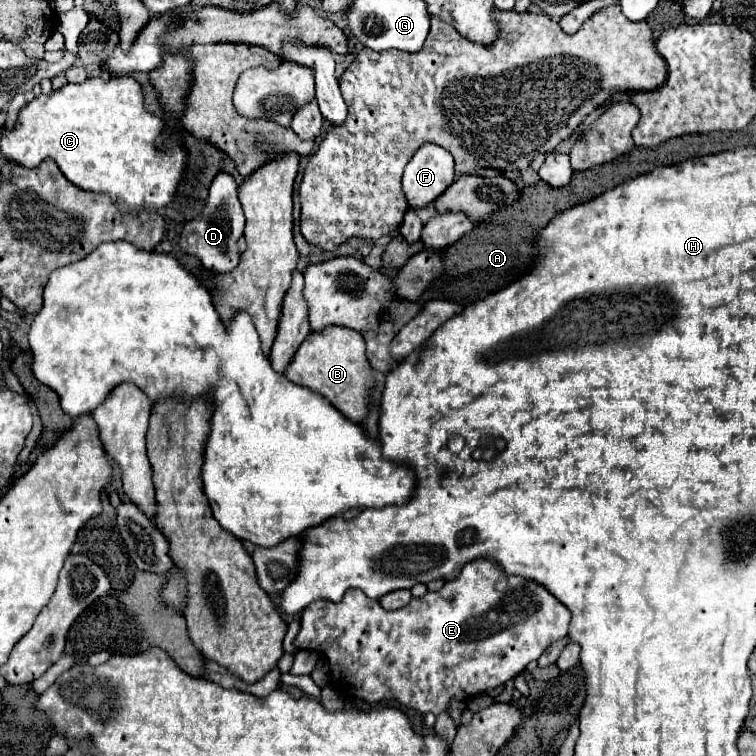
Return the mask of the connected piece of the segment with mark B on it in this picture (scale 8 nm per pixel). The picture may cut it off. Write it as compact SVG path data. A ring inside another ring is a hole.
M327 326L321 332L311 332L287 366L285 376L299 386L323 394L343 416L355 424L361 424L367 418L369 404L377 392L377 378L367 360L363 336L343 326Z

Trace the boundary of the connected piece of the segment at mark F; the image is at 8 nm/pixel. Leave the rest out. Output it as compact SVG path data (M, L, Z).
M435 144L421 146L415 152L415 156L411 158L411 162L405 166L405 172L403 172L403 192L405 192L409 208L425 208L435 198L439 198L443 194L443 190L447 190L449 184L455 180L453 168L455 168L455 162L447 150L443 150Z

